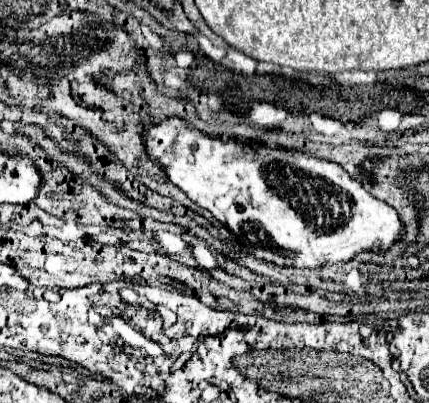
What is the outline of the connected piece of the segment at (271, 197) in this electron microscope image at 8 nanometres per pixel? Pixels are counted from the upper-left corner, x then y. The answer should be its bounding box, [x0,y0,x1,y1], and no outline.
[143,116,403,268]

